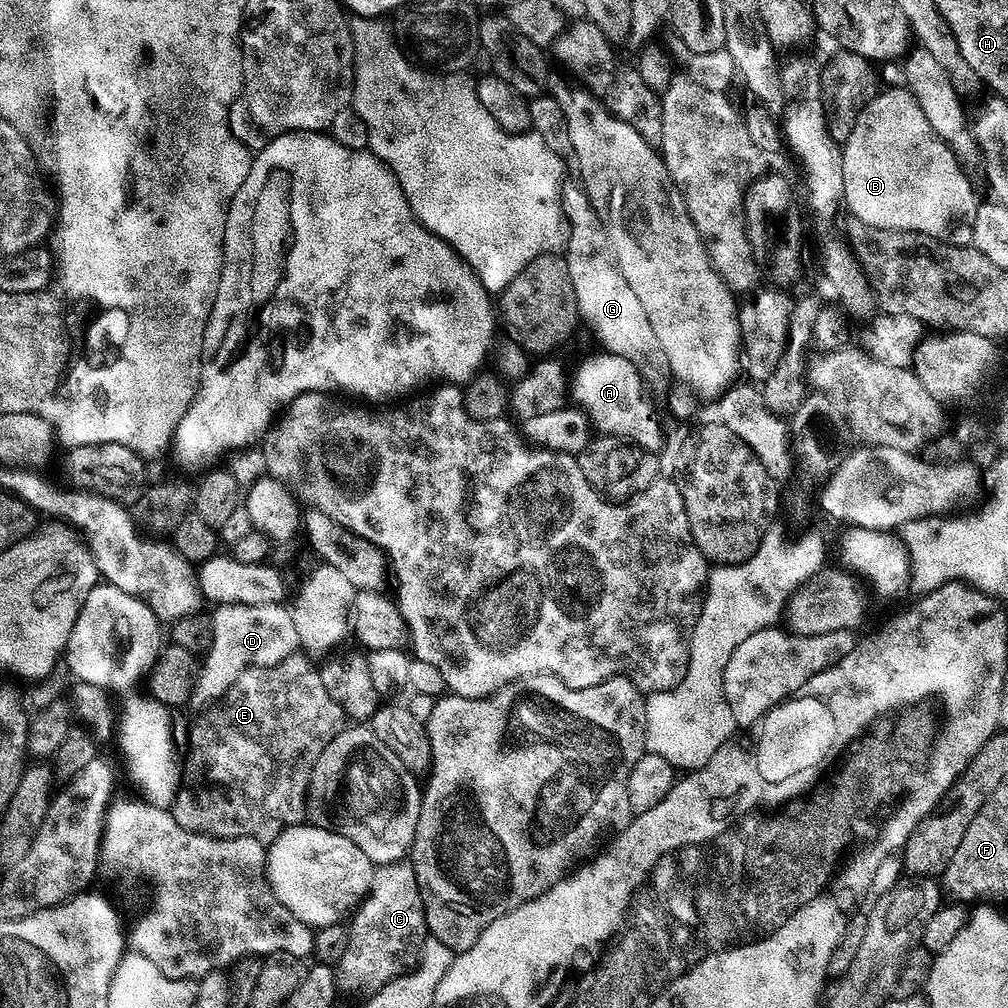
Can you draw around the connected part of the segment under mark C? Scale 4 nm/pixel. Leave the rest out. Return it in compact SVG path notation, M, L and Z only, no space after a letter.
M411 863L382 864L375 869L370 894L351 913L348 941L339 964L335 965L336 987L341 993L361 992L368 998L386 982L416 967L420 948L428 936L424 903Z

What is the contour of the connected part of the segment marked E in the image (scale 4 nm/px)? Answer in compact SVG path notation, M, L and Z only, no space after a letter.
M297 650L291 652L286 658L282 658L282 662L274 666L242 670L242 674L238 674L238 678L234 678L232 685L220 695L220 699L213 700L201 711L204 713L193 722L192 729L188 732L188 757L183 757L180 788L176 791L176 797L170 809L178 826L203 836L217 836L218 838L249 836L270 842L283 828L299 824L305 819L308 782L314 762L318 762L318 754L322 754L322 750L326 750L328 743L346 727L346 717L342 706L338 706L338 702L334 702L330 694L326 694L326 686L322 686L319 671L316 666L312 666L311 662L313 663L303 651Z

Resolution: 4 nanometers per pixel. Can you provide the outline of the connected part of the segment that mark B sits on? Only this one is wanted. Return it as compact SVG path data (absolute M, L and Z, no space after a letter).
M899 86L877 94L860 111L860 117L854 122L854 130L842 149L842 175L845 179L843 203L852 211L851 215L855 219L886 230L921 232L948 242L964 242L971 237L978 199L968 182L969 175L930 128L908 88Z

